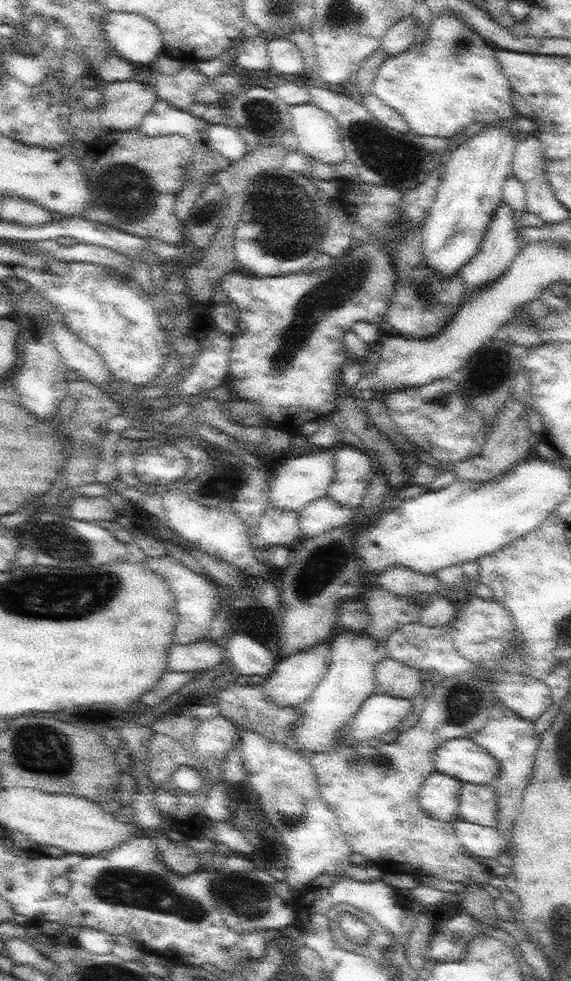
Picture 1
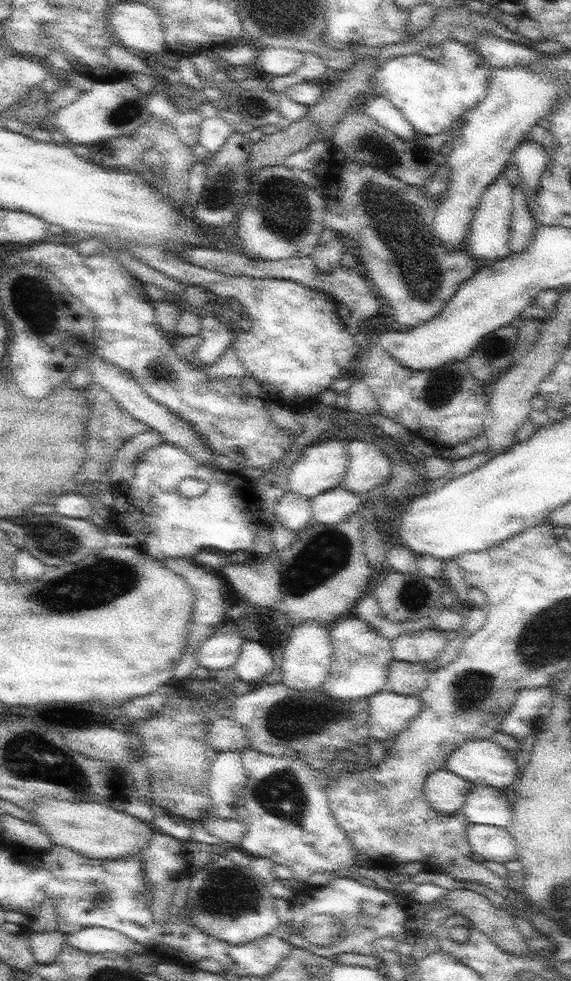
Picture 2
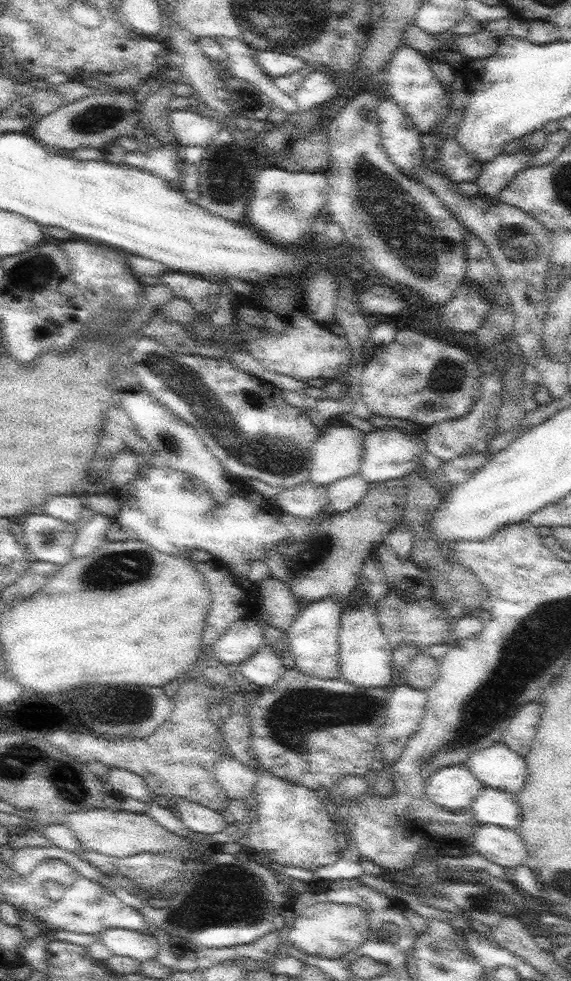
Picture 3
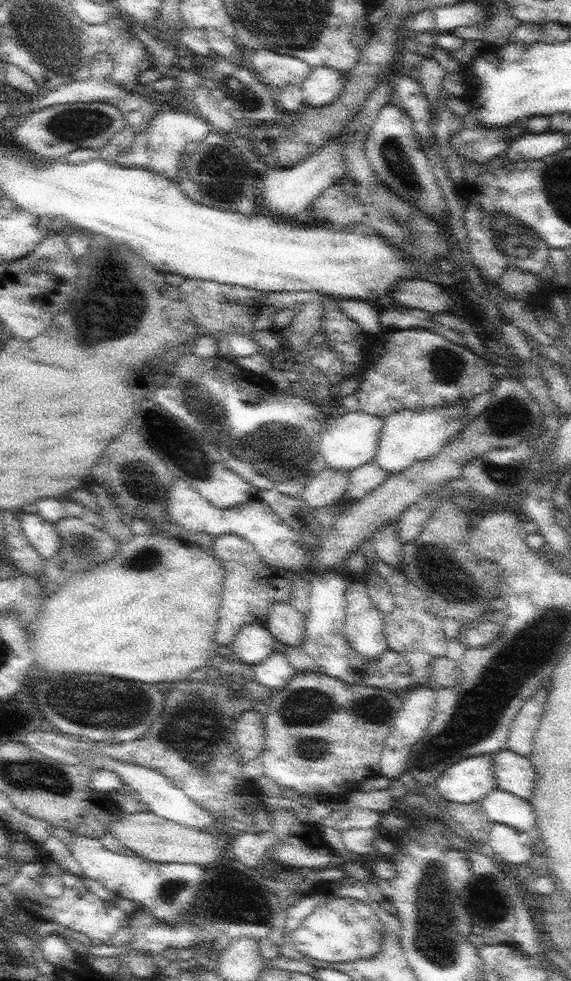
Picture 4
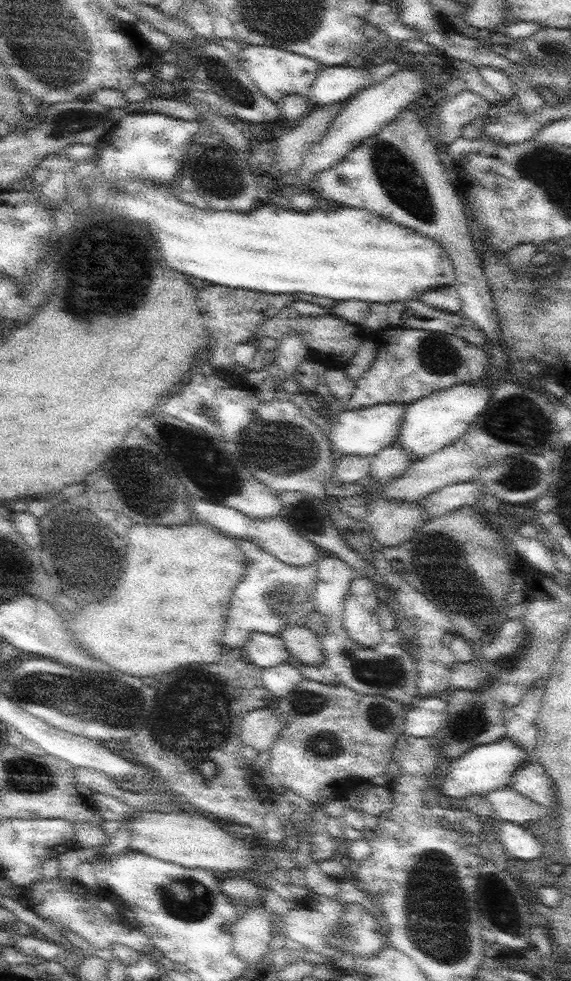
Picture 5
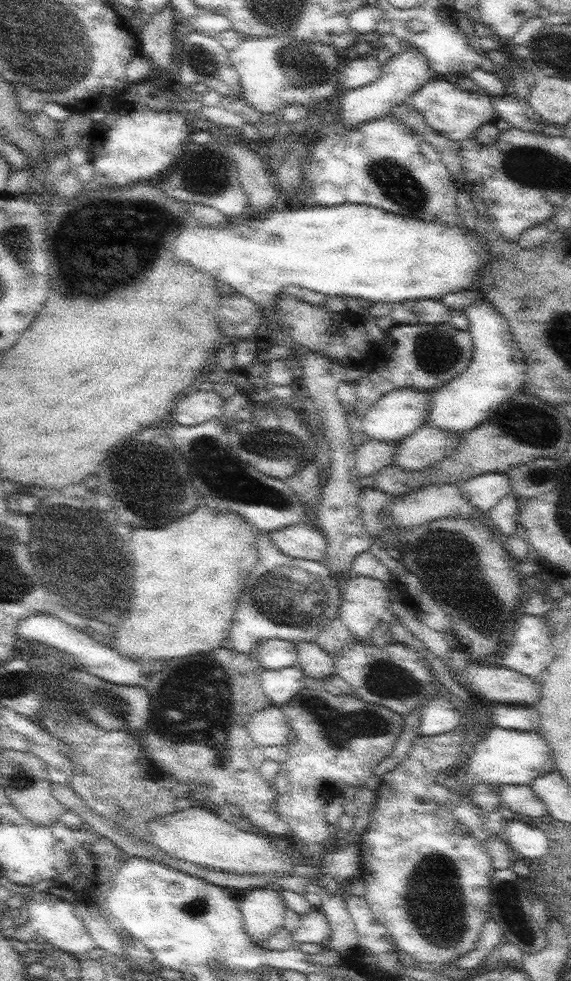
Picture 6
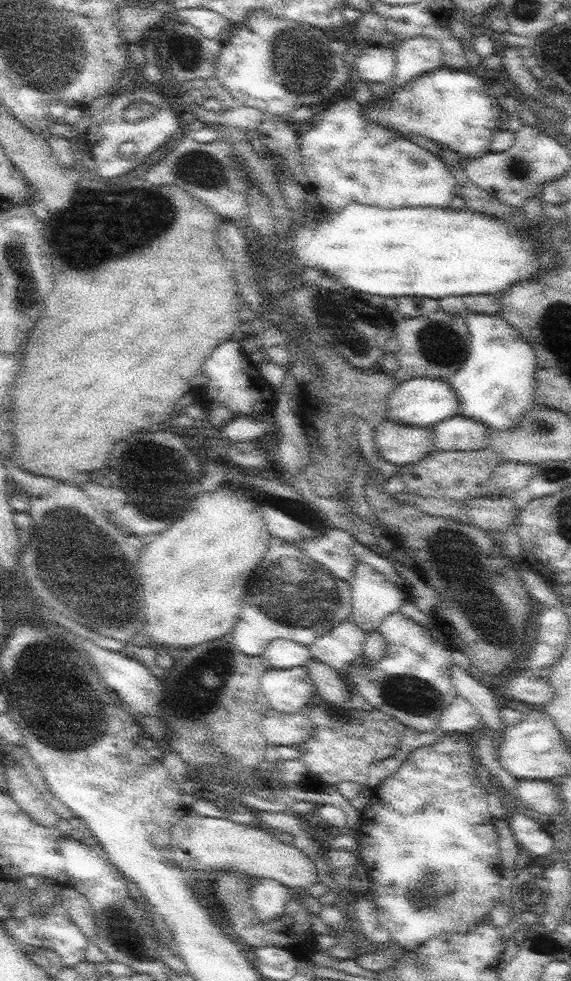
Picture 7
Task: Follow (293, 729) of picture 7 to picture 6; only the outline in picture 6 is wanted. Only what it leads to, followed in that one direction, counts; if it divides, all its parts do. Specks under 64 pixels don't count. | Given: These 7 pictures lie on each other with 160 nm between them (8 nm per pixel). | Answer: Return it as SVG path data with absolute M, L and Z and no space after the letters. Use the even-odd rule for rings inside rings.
M274 705L254 714L247 722L257 752L267 746L284 746L293 738L293 728L284 711Z

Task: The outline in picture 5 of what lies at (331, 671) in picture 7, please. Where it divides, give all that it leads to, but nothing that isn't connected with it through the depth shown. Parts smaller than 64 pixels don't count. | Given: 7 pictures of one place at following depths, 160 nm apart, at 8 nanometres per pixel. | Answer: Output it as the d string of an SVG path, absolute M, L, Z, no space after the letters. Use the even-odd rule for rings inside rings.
M288 625L280 634L289 654L302 664L316 666L325 662L324 649L319 636L306 626Z

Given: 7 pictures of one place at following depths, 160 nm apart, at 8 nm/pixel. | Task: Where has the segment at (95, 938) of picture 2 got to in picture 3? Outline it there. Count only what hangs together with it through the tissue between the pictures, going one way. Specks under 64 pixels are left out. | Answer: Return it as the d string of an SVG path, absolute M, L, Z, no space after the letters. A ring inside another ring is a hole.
M110 929L98 937L114 955L128 954L136 960L145 961L158 957L158 943L152 933L130 929Z

